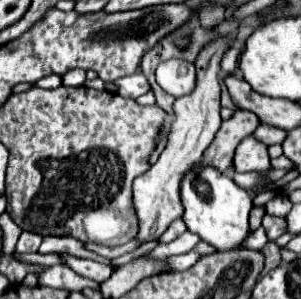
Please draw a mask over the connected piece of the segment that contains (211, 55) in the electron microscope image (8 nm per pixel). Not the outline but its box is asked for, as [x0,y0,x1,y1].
[134,38,232,242]

